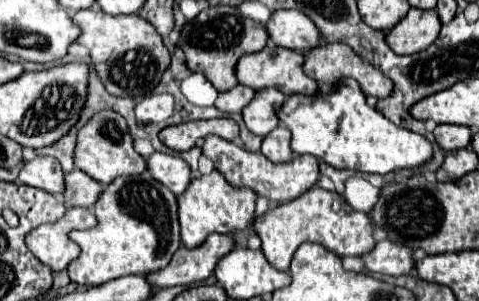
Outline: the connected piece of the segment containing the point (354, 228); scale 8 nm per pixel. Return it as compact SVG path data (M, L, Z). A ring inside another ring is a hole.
M313 187L309 189L309 193L303 193L295 201L289 201L265 213L261 219L255 219L253 227L263 241L261 249L267 261L279 271L289 269L293 253L305 241L321 243L333 253L337 253L339 257L361 257L375 247L373 223L369 215L363 211L351 209L349 203L339 193L325 191L321 187Z

